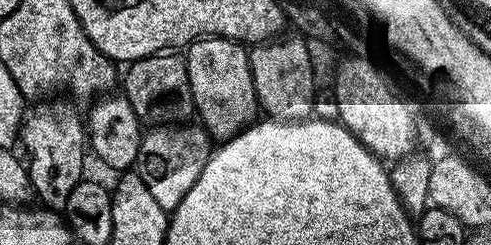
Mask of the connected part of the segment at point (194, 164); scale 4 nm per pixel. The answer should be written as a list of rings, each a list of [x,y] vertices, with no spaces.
[[[157,124],[141,135],[135,173],[147,184],[159,208],[172,212],[199,180],[211,153],[211,139],[200,124]]]

